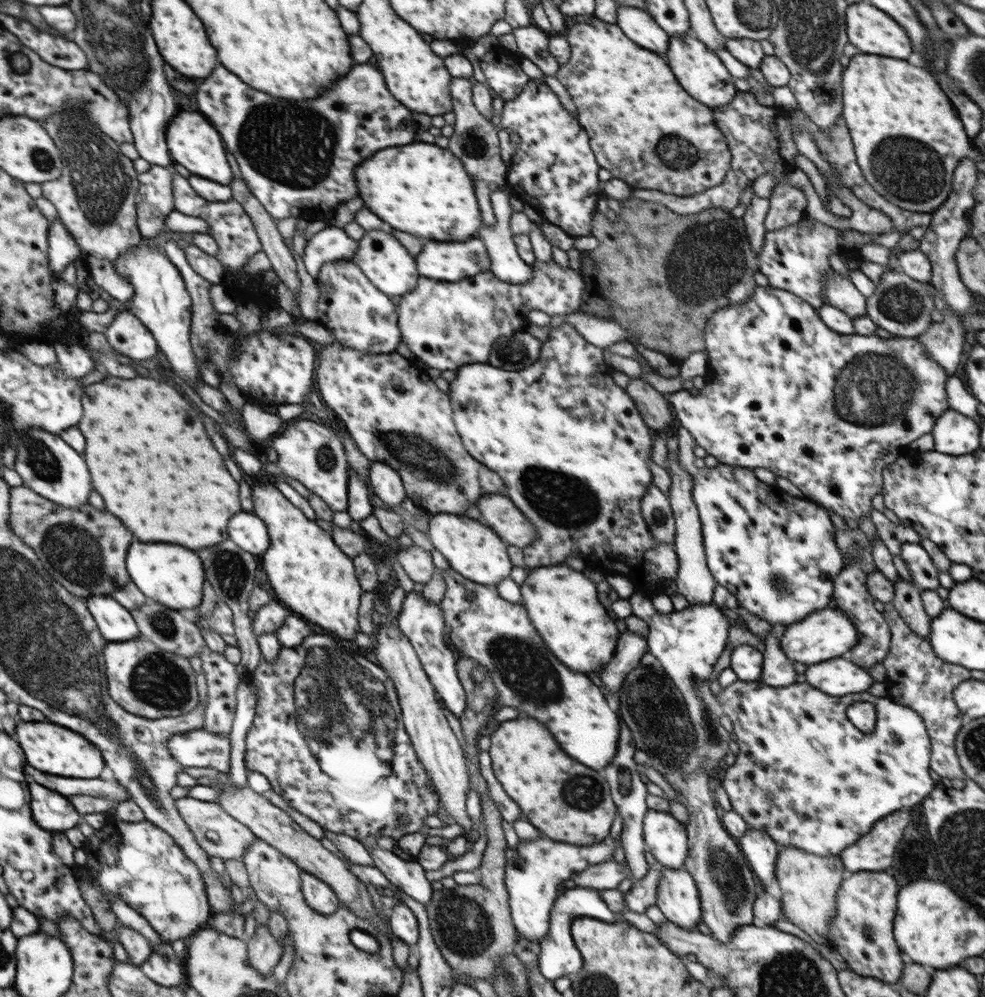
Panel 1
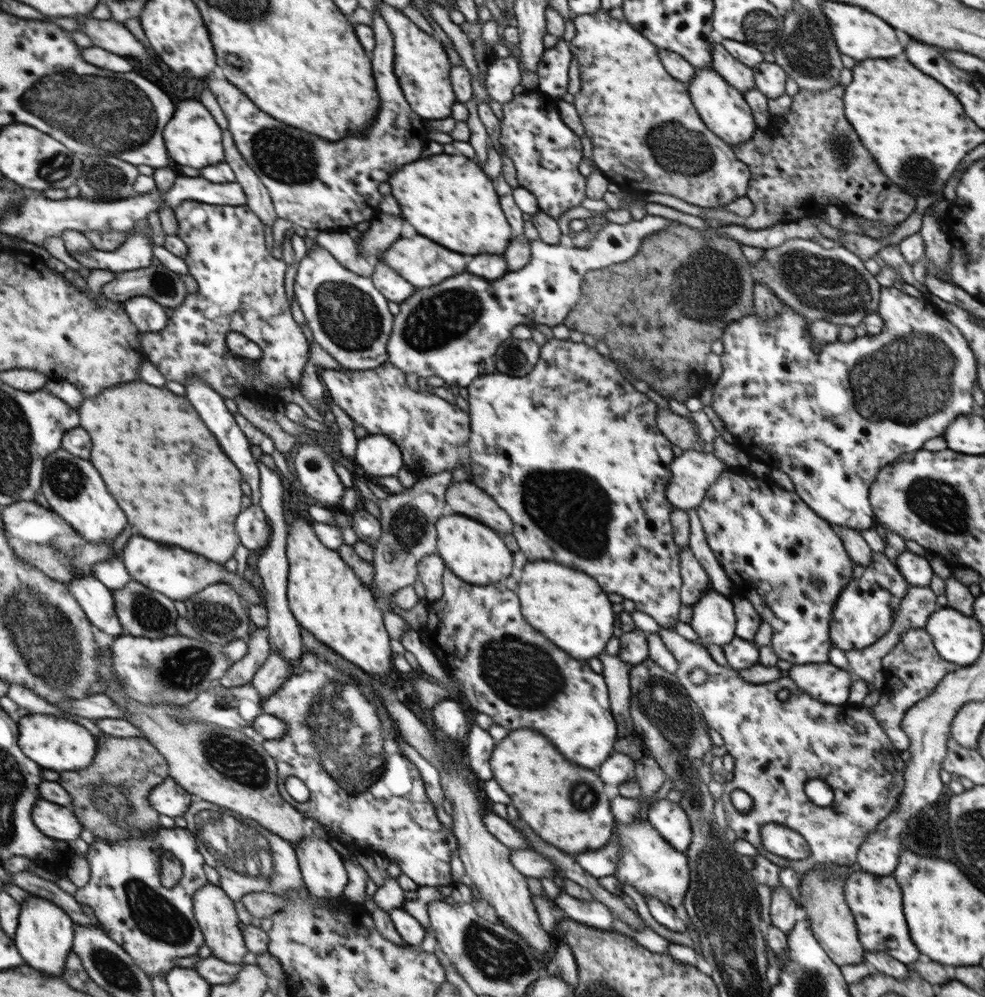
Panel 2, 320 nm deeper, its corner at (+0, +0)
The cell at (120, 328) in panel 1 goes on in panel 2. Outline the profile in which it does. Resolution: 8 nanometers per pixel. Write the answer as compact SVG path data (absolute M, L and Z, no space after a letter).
M147 296L129 298L125 303L128 316L141 333L160 333L170 323L166 307Z

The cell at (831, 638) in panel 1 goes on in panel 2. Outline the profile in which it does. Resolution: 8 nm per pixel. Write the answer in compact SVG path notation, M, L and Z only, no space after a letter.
M852 578L844 587L832 611L830 627L831 646L840 650L861 649L875 644L893 624L891 605L892 594L889 590L861 578Z

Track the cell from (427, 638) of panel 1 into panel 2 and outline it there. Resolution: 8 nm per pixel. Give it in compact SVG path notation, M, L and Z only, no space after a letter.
M448 699L435 704L430 710L436 729L452 741L464 741L469 733L466 712L459 700Z

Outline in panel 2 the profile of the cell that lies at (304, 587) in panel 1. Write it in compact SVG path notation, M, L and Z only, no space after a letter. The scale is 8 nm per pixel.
M304 514L289 526L286 554L289 560L287 601L294 619L320 642L369 675L388 674L394 658L391 638L372 590L359 581L337 550L320 543L312 522Z

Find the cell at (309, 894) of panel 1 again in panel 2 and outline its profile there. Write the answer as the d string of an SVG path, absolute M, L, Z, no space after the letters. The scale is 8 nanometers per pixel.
M309 831L298 842L295 852L302 880L312 897L330 900L343 894L349 877L341 855L328 841L320 840Z

